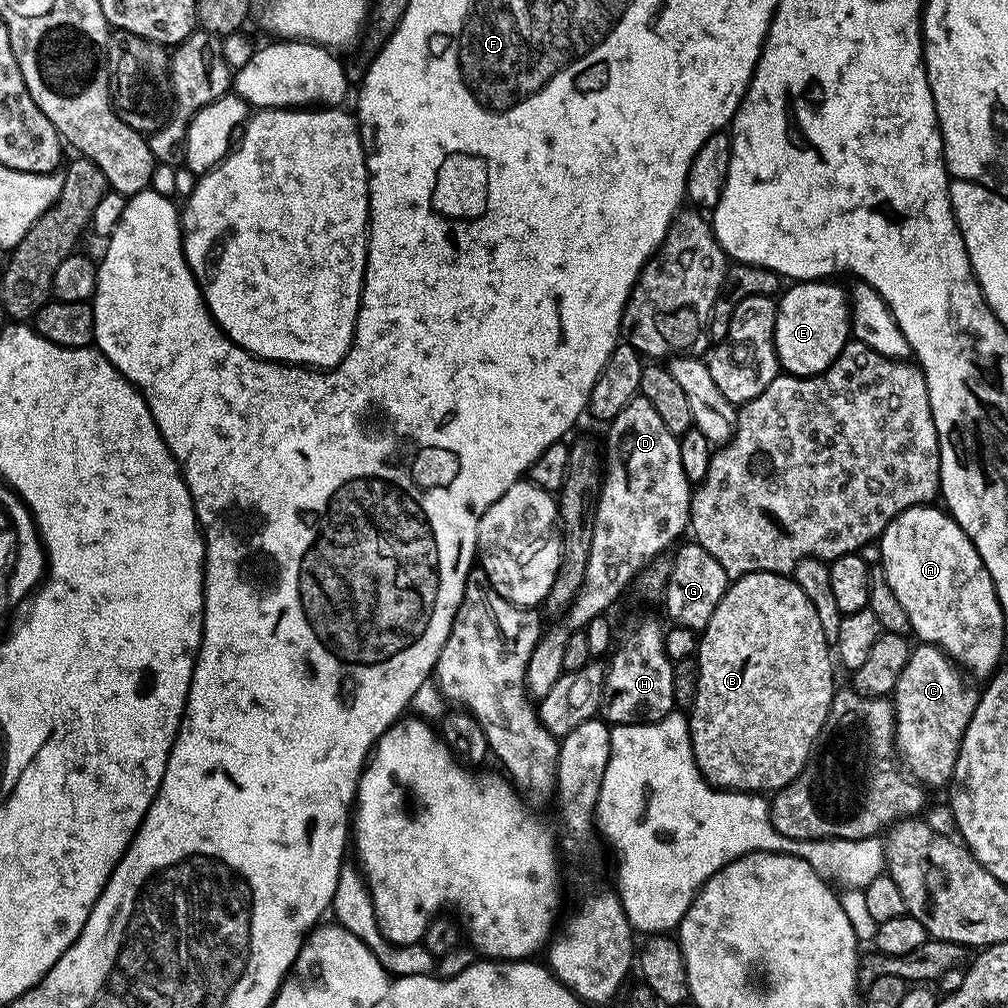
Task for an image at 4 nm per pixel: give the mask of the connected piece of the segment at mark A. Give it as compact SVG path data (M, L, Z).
M919 504L898 514L886 526L878 541L884 581L894 590L898 602L910 618L910 632L917 641L937 644L965 673L987 678L1001 667L1000 655L1004 652L1004 624L1006 617L998 602L994 582L972 545L972 539L958 526L958 522L940 506Z

